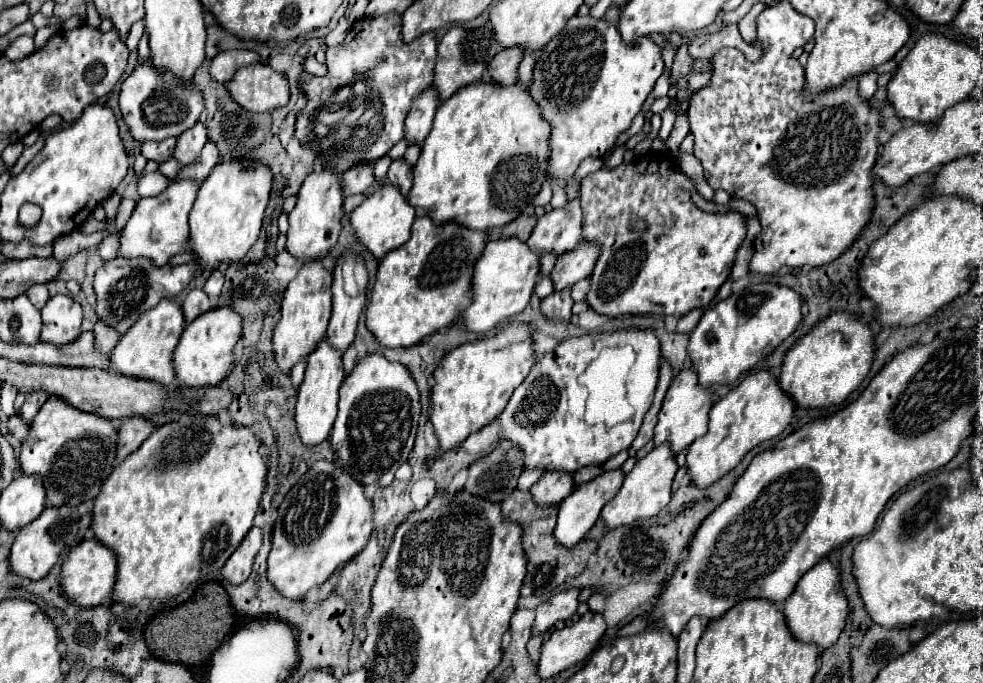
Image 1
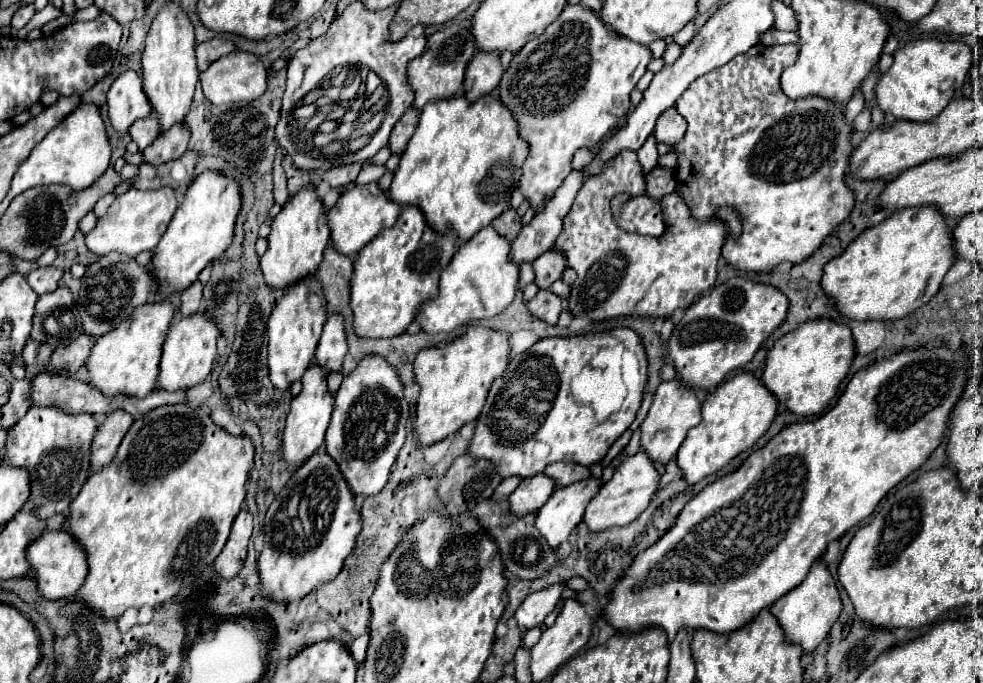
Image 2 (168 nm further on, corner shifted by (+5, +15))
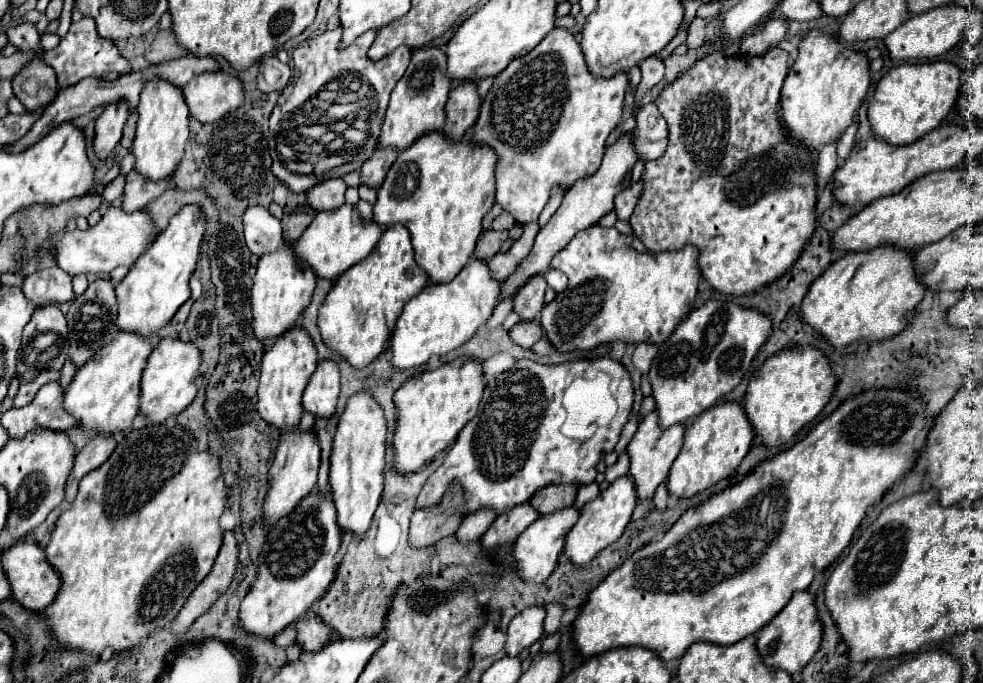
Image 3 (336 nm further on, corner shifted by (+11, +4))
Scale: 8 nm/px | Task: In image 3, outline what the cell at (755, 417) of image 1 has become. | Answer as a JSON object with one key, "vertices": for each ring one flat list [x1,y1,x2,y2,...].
{"vertices":[[722,402,714,408,702,412,684,434,684,446,670,468,670,476,666,482,668,494,678,498,692,498,720,480,728,478,748,454,750,444,754,440,754,432,750,432,750,422,742,416,742,406,736,402]]}

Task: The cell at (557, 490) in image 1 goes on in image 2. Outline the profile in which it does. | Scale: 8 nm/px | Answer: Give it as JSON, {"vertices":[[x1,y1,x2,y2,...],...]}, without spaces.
{"vertices":[[538,473,536,477,528,477,528,481,522,481,516,487,516,491,508,497,510,509,516,515,536,513,550,499,550,493,554,493,554,489,556,489,556,481,552,481,552,477,544,473]]}

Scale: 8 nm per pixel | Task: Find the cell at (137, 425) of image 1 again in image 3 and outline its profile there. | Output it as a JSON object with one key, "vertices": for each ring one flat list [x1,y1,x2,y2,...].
{"vertices":[[94,436,76,456,73,468,66,482,66,502,74,502,80,481,88,472,100,468,104,460,116,448,114,436]]}

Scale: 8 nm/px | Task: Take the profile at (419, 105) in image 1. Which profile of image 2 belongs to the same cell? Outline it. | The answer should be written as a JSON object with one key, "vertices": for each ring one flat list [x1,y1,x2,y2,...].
{"vertices":[[412,105,412,107,398,119,398,123,396,123,394,129,392,129,392,137,390,137,390,141,388,141,388,147,390,147,392,153,402,153,402,151,406,149,410,137,414,135,414,131,416,131,416,127,418,127,418,117,420,117,420,113,418,113,418,109]]}

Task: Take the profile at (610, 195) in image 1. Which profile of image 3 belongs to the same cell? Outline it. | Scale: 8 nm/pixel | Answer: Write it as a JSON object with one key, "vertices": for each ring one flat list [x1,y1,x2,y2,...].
{"vertices":[[598,224,578,232,570,244,554,256,552,268,568,276,568,288,542,308,540,326,558,352,594,350,616,340,626,344,660,344,674,332,678,322,692,312,700,282,694,248,682,248,682,252,648,252,636,236,616,232,614,228,602,228]]}

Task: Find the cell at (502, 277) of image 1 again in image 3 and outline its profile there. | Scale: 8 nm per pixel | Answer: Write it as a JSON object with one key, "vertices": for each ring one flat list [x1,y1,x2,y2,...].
{"vertices":[[472,258,460,274,448,284,428,284,418,296,414,296,396,320,390,338,390,364,396,370,408,370,422,366,430,356,444,356,464,342,468,342,474,332,490,318,494,306,498,304,500,282,490,280,490,270,484,260]]}

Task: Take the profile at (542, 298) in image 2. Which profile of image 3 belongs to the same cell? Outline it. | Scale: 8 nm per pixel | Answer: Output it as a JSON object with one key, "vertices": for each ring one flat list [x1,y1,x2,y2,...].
{"vertices":[[532,320,532,324,516,324,510,330,510,338,522,348,532,348,532,344,542,338,542,328,538,328,536,320]]}

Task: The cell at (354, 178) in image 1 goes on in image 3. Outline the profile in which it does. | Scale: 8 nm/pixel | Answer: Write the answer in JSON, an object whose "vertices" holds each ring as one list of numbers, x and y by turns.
{"vertices":[[332,178,322,184,316,184,310,192,306,192,306,202,316,212,336,210,344,204,346,184,342,178]]}

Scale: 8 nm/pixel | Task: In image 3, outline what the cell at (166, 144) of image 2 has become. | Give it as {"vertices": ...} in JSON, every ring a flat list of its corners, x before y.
{"vertices":[[130,172,126,176,126,186,124,186,124,196,122,196,122,210,124,212,134,212,144,208,148,202,152,202,154,198,158,198,166,188,168,188,170,180,160,180,160,184,154,184,142,176,138,176,138,172]]}

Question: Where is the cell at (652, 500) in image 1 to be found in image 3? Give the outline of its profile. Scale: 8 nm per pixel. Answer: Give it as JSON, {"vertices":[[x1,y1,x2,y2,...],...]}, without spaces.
{"vertices":[[622,476,616,482,612,482,604,492,600,492,596,500,588,502,584,510,580,510,578,522,572,526,572,530,566,536,562,554,568,556,568,560,574,564,590,564,600,550,604,550,608,544,616,542,622,536,626,524,630,522,634,506,636,506,634,482,628,476]]}

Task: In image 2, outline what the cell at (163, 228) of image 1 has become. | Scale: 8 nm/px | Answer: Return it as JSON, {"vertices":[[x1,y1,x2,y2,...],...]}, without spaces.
{"vertices":[[130,187,126,193,118,195,108,213,98,219,96,229,86,235,86,245,96,255,122,251,128,253,130,257,136,257,142,251,152,251,160,243,176,209,178,209,178,199,172,187,160,187,148,191]]}

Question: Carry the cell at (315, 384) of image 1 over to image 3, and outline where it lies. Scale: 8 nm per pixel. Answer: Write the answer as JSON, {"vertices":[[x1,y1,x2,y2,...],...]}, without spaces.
{"vertices":[[296,428,294,432,282,436,268,472,268,494,262,504,262,520,268,528,276,526,280,518,290,516,294,508,300,504,300,500,306,498,316,488,318,466,320,466,320,446,314,432,304,434,300,432,300,428]]}

